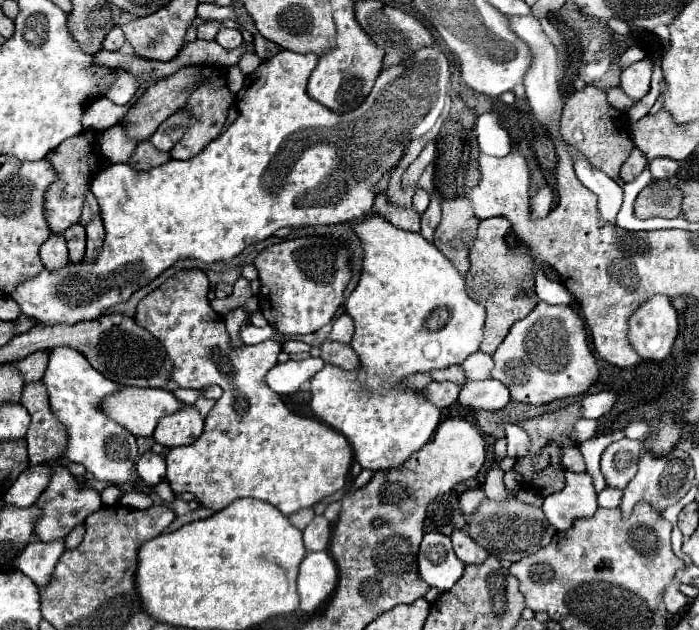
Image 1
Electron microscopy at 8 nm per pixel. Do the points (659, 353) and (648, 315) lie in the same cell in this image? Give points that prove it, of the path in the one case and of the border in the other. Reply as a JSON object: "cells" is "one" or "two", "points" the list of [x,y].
{"cells":"one","points":[[670,334]]}

